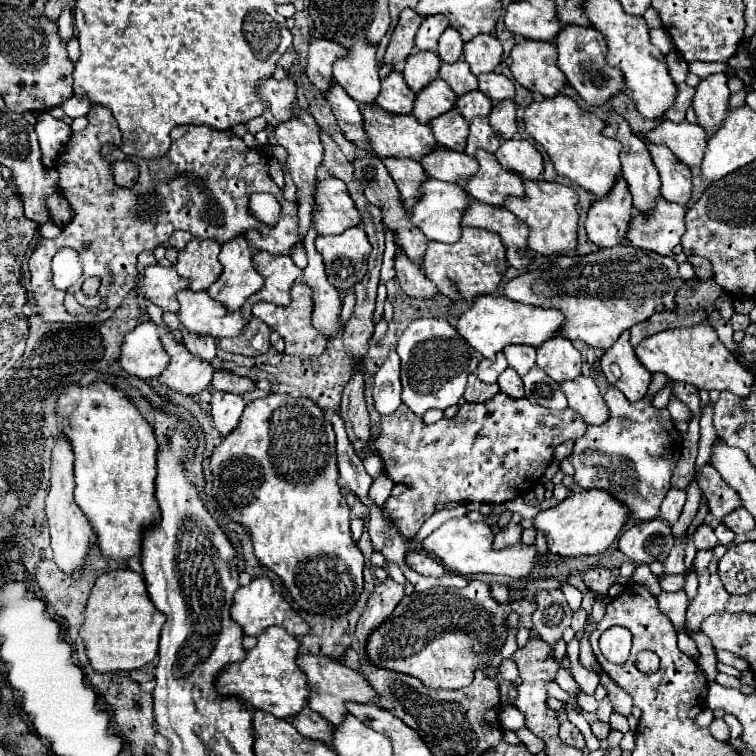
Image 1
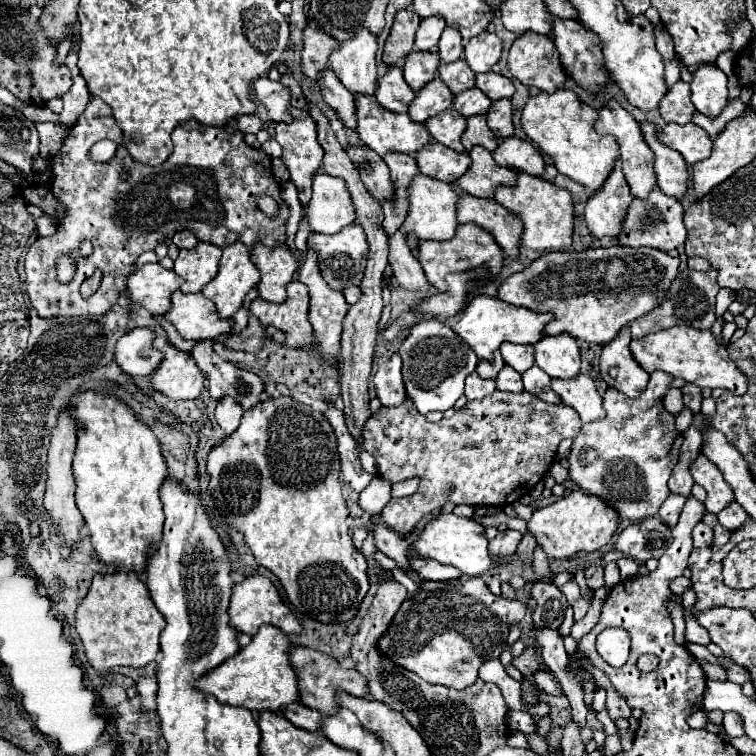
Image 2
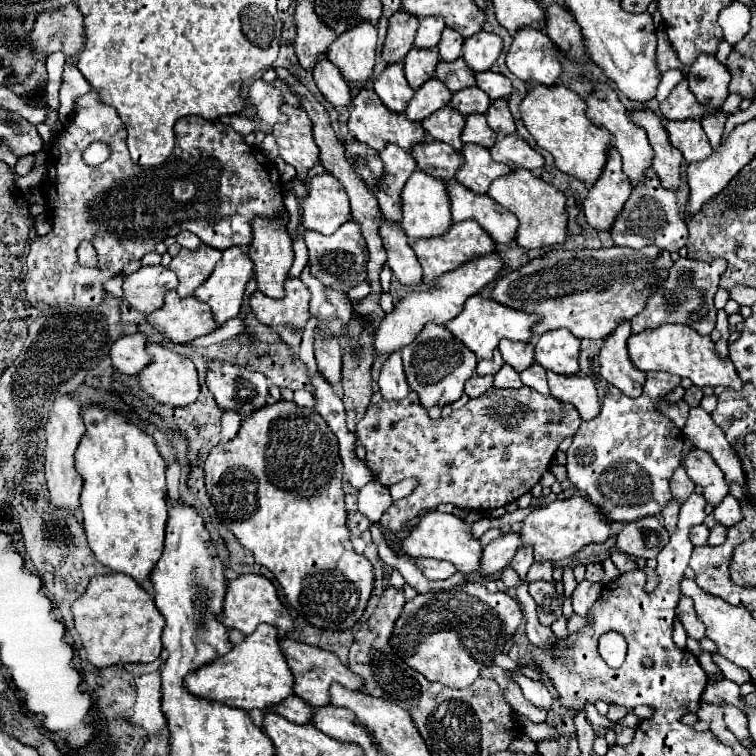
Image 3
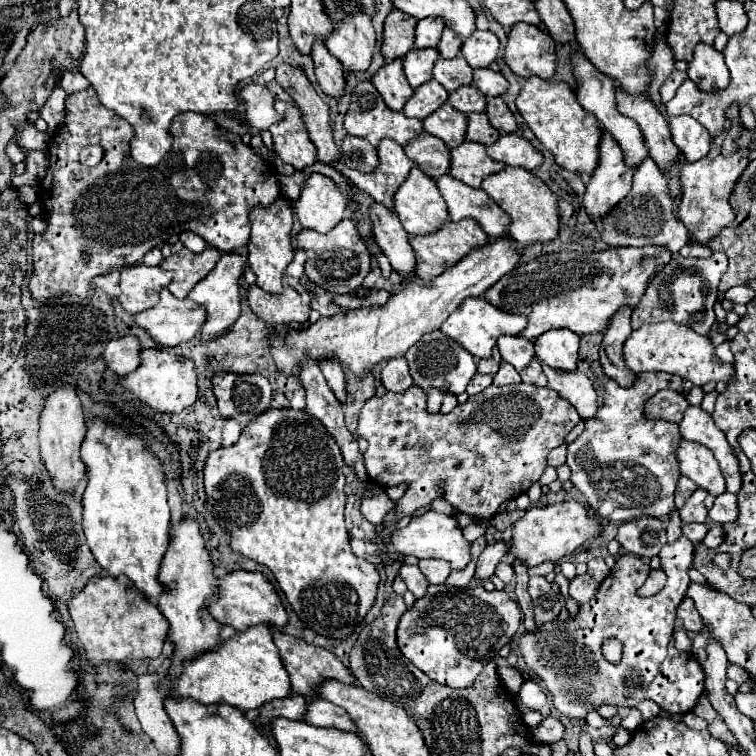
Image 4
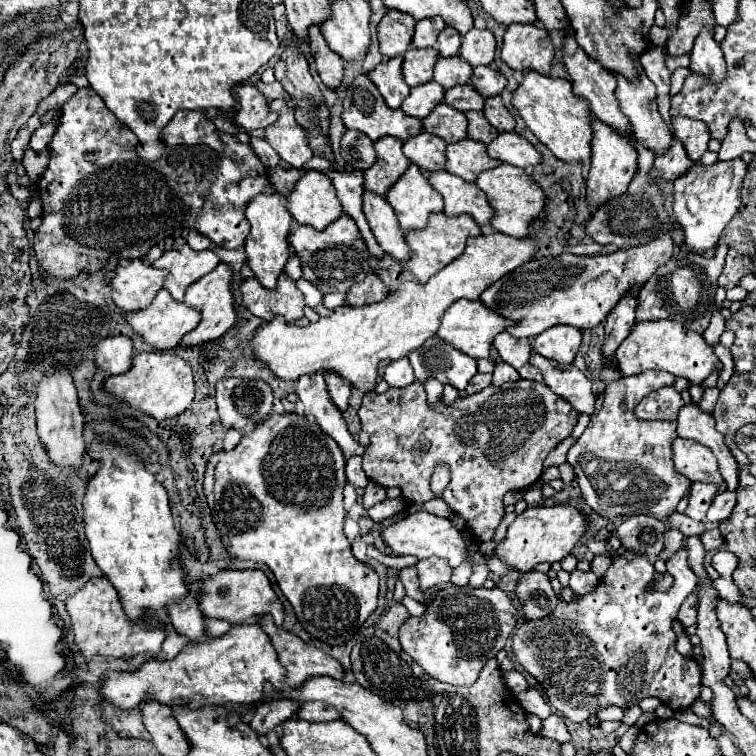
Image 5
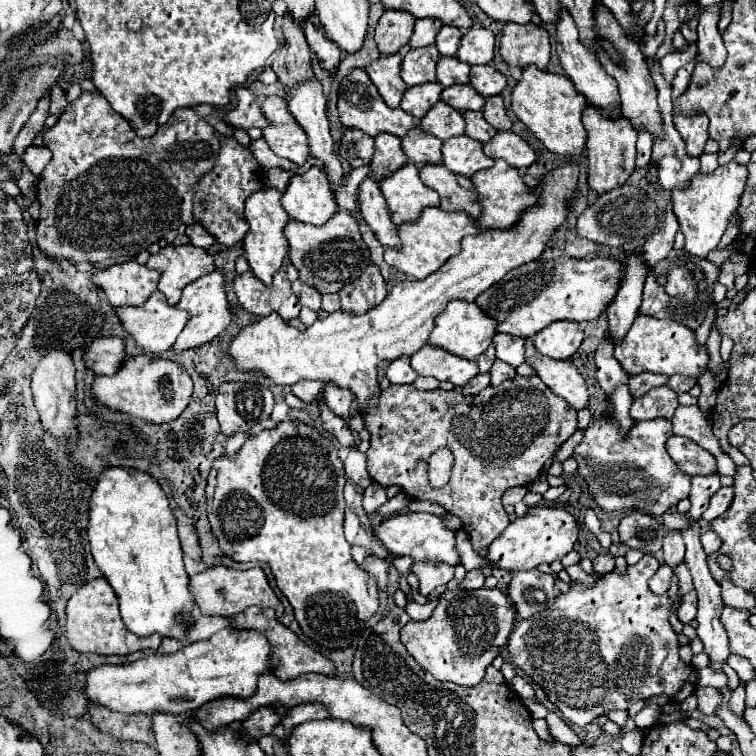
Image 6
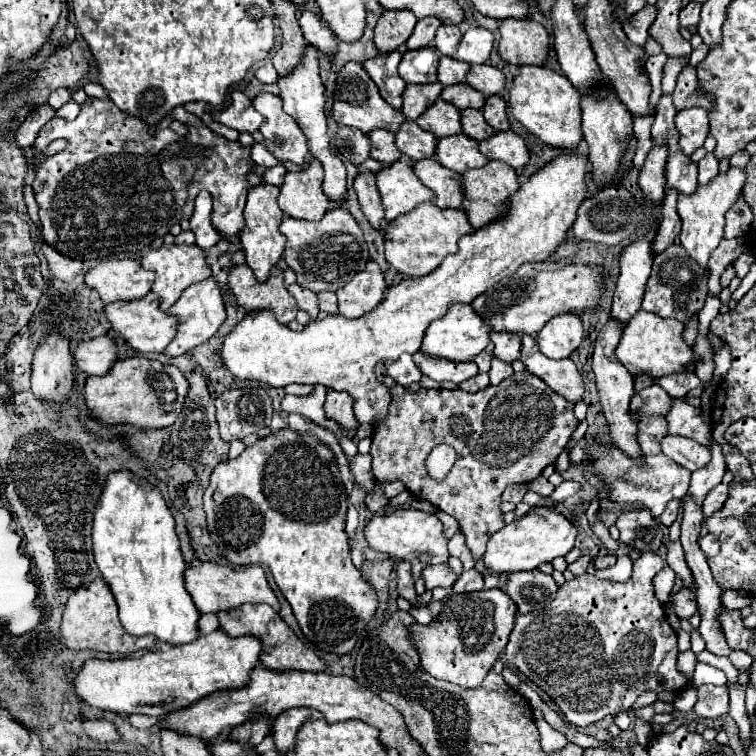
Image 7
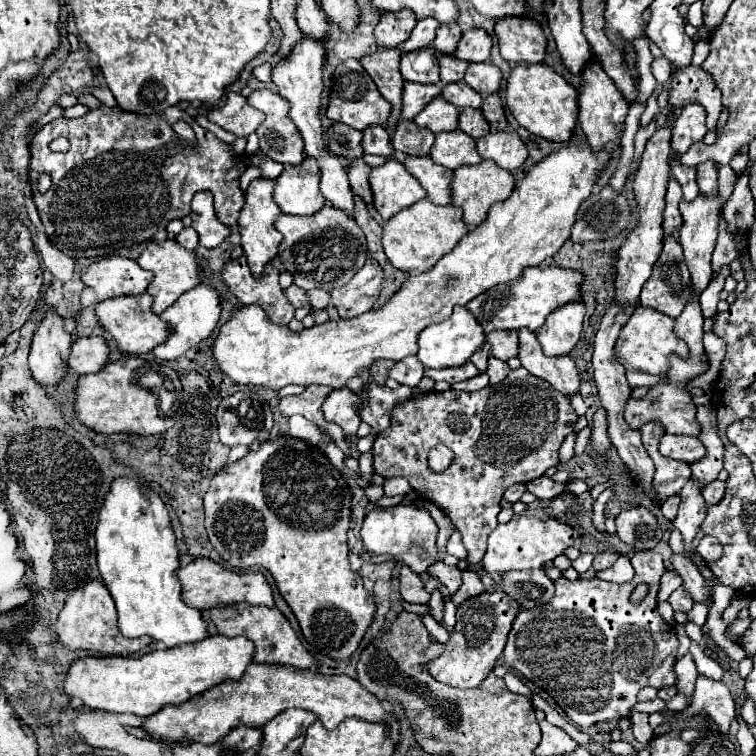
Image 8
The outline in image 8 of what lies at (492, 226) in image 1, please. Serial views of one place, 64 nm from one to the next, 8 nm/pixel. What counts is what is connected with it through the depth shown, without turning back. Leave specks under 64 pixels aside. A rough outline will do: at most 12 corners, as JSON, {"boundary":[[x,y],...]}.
{"boundary":[[430,156],[402,164],[438,206],[450,204],[452,172]]}

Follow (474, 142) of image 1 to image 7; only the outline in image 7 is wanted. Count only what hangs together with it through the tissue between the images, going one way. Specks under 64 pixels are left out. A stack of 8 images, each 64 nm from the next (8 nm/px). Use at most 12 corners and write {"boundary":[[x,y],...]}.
{"boundary":[[466,108],[462,132],[480,142],[494,134],[482,110]]}

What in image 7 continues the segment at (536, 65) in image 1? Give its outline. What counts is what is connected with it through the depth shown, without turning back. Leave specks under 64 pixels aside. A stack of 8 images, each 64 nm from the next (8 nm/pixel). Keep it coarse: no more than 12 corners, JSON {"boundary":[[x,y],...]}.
{"boundary":[[502,20],[498,54],[544,64],[548,32],[534,20]]}

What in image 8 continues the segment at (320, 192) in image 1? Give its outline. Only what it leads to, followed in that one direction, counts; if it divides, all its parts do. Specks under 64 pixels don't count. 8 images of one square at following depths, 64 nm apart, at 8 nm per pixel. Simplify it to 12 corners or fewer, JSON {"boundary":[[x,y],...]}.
{"boundary":[[314,158],[288,166],[274,186],[286,214],[314,214],[324,206]]}

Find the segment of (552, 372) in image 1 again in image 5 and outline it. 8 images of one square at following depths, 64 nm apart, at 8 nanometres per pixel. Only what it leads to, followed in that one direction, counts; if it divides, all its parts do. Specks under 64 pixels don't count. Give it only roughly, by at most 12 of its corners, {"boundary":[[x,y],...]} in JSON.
{"boundary":[[560,324],[534,336],[540,356],[570,364],[582,332]]}

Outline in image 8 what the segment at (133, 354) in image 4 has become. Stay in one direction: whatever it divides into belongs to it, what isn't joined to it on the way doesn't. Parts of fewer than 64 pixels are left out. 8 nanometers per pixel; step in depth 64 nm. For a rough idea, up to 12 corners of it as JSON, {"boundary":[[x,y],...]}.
{"boundary":[[104,338],[72,342],[68,368],[98,372],[108,362]]}

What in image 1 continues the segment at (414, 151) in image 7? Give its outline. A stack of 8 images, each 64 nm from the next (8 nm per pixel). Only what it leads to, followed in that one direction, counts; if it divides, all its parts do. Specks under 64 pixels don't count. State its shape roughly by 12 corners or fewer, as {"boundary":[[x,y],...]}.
{"boundary":[[438,146],[420,164],[426,176],[462,184],[472,156]]}

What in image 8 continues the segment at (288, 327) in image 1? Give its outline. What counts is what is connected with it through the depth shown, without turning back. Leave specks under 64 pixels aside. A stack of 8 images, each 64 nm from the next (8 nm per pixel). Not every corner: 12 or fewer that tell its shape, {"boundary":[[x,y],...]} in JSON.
{"boundary":[[246,256],[222,268],[242,304],[262,306],[274,324],[294,318],[278,268],[266,264],[254,278]]}

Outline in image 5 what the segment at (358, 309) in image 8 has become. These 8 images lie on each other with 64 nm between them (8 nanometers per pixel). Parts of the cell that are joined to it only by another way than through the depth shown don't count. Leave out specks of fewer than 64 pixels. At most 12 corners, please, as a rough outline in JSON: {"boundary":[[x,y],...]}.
{"boundary":[[374,268],[346,294],[346,306],[382,302],[388,288]]}

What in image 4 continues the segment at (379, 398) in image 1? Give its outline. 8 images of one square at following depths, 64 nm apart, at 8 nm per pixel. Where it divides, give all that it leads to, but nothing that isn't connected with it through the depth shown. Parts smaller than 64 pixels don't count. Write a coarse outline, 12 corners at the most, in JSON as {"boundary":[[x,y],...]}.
{"boundary":[[392,358],[380,380],[400,394],[412,386],[406,358]]}

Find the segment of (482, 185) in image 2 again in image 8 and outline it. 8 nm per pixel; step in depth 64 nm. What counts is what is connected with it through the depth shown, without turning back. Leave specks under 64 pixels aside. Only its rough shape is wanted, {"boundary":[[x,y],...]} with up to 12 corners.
{"boundary":[[462,130],[436,134],[430,158],[450,170],[478,164],[476,140]]}

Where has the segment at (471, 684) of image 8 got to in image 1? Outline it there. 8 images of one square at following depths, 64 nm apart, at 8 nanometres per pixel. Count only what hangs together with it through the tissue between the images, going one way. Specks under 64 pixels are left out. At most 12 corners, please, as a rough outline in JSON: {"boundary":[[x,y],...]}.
{"boundary":[[488,584],[404,596],[370,662],[466,688],[500,654],[508,616]]}

